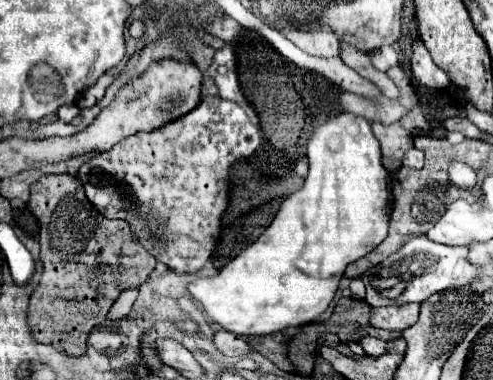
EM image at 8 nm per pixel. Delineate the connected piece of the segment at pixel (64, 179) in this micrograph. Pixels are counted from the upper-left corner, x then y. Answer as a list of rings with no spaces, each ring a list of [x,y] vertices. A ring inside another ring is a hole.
[[[43,175],[31,185],[29,199],[31,213],[41,223],[41,261],[43,275],[29,301],[27,323],[31,335],[57,347],[65,355],[83,355],[87,333],[105,319],[109,307],[99,307],[91,313],[91,307],[71,307],[71,299],[103,299],[109,305],[119,297],[123,289],[139,287],[155,269],[155,257],[135,239],[131,225],[121,219],[103,217],[87,201],[83,185],[71,175]]]

